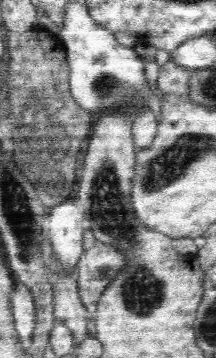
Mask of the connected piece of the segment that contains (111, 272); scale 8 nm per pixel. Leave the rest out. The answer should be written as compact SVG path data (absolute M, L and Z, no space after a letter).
M97 241L94 246L79 257L77 284L81 303L90 317L96 312L97 302L103 290L115 280L126 264L125 254L117 248Z

